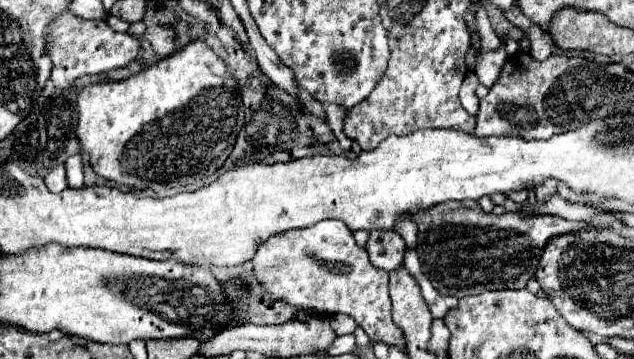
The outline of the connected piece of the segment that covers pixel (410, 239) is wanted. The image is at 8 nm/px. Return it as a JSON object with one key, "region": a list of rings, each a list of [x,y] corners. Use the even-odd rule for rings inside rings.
{"region":[[[407,216],[407,220],[403,220],[403,224],[399,224],[399,228],[395,228],[395,232],[399,232],[409,248],[415,248],[415,236],[417,236],[417,228],[411,222],[411,216]]]}

